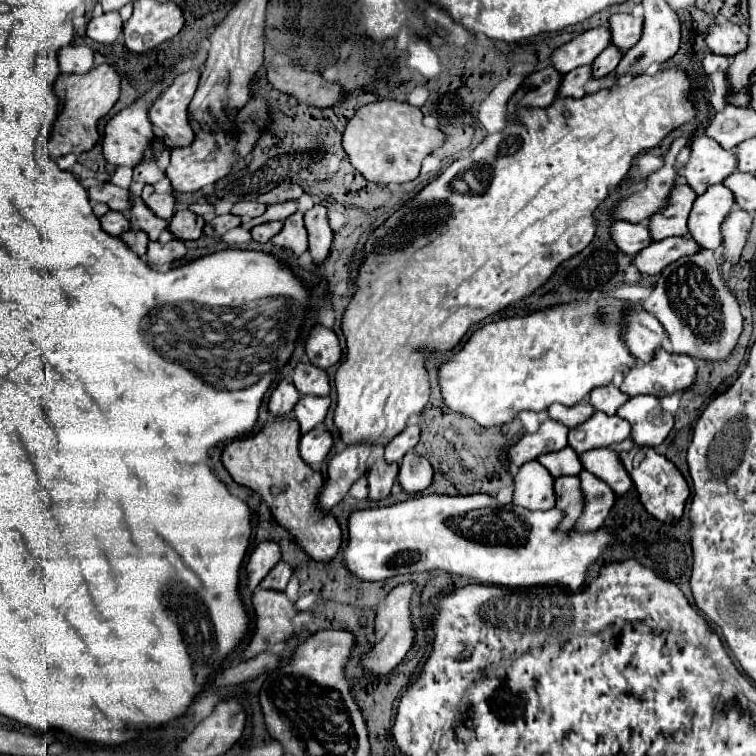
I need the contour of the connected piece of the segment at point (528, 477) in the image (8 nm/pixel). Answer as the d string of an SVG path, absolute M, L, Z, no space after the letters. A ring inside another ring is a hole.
M536 459L524 463L514 475L514 505L530 511L546 511L556 507L554 477Z

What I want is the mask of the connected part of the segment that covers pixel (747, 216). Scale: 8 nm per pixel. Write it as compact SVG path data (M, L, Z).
M734 209L722 223L722 235L724 235L724 261L736 263L740 259L740 253L746 245L748 233L752 229L752 213L746 213L744 209Z

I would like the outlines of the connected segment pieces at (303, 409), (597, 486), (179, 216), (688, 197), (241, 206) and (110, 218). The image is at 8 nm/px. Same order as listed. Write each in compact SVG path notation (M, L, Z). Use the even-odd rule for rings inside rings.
M302 395L300 401L294 407L294 417L300 423L300 431L308 433L314 429L320 421L324 421L328 409L330 409L330 397L314 397L314 395Z
M588 471L580 473L580 481L582 481L584 497L586 497L586 507L584 507L582 517L574 525L574 529L594 531L594 529L602 527L602 523L608 517L610 509L614 507L618 495L610 487L606 487L602 479L594 477Z
M178 209L172 215L168 229L180 241L184 241L184 239L198 239L202 235L202 229L204 229L204 217L192 213L190 209Z
M676 185L670 195L670 205L650 217L648 227L652 239L660 241L674 235L688 235L688 215L694 201L696 193L690 189L690 185Z
M240 201L232 207L232 213L240 217L260 217L264 211L266 211L266 205L258 201Z
M108 211L106 215L100 217L100 223L102 223L102 229L114 237L118 237L130 229L130 221L118 211Z

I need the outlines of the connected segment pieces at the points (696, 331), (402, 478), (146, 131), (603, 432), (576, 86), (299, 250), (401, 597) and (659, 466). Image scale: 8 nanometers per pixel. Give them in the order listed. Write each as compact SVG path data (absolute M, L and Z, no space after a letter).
M702 249L692 257L670 263L662 271L652 295L640 305L662 323L674 353L698 357L702 361L724 361L738 345L742 333L740 305L722 281L712 251Z
M408 451L400 463L398 481L406 493L424 491L432 481L432 465L416 451Z
M138 99L104 127L104 157L112 165L138 165L152 143L152 123L148 121L148 101Z
M596 411L586 423L570 429L568 445L576 453L586 453L590 449L610 447L628 437L630 437L630 425L626 419L618 415L610 417L602 411Z
M586 65L586 67L578 67L570 73L564 75L562 79L562 85L560 85L560 95L562 97L574 97L574 99L580 99L586 95L584 91L584 85L592 79L592 65Z
M296 211L294 215L290 215L284 221L282 231L272 239L272 243L274 245L280 245L280 247L288 247L296 255L302 255L308 249L306 229L304 229L304 215L300 211Z
M402 583L398 587L394 587L388 597L384 599L384 603L378 605L376 609L376 635L374 635L374 651L368 653L364 657L364 667L370 669L376 675L386 675L390 673L402 659L404 655L412 649L414 645L414 623L412 623L412 613L410 613L410 601L412 595L418 593L418 585L416 583Z
M634 445L632 451L622 453L620 457L640 493L640 503L644 505L644 509L662 523L678 523L684 515L684 505L690 495L690 489L682 473L674 467L674 463L670 463L664 455L658 455L656 449L638 445Z

